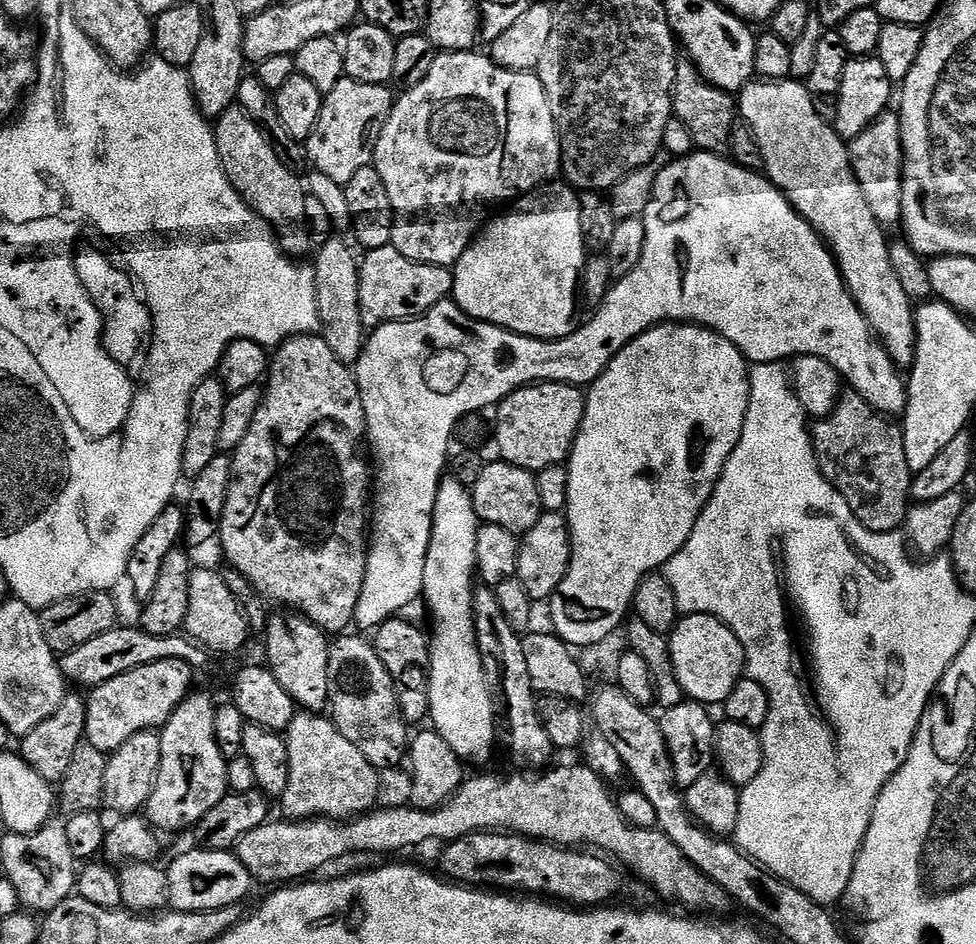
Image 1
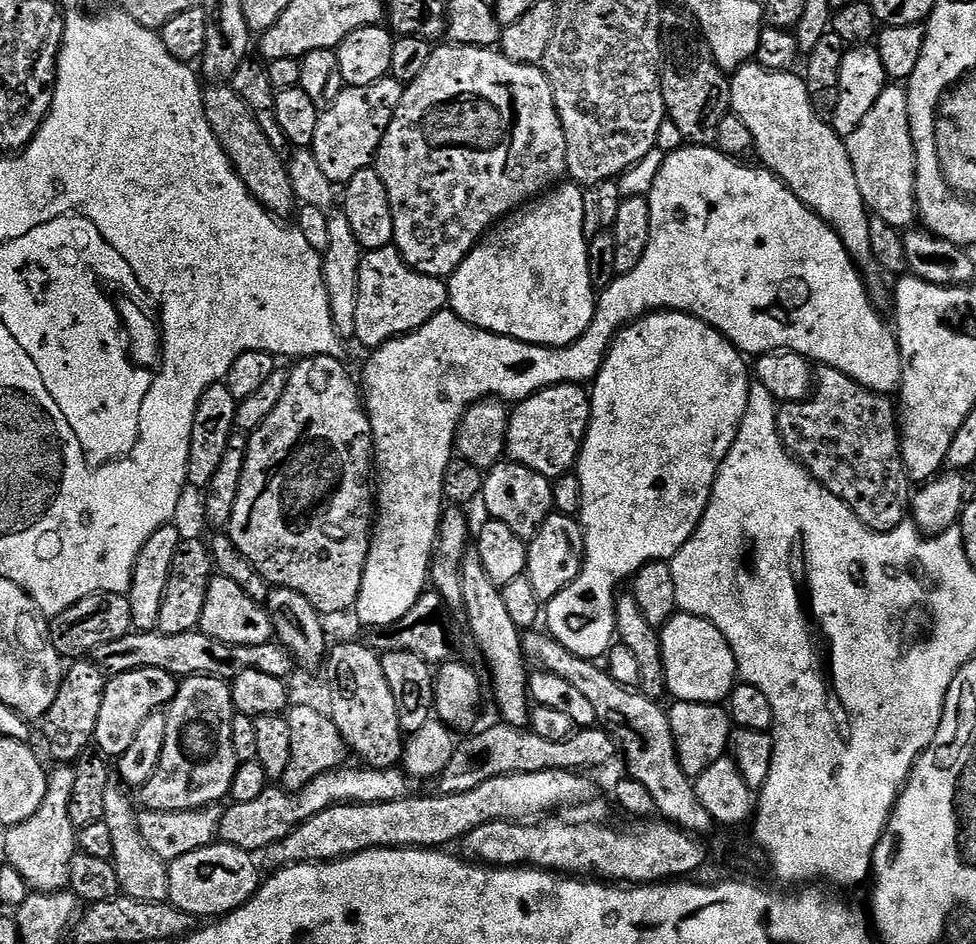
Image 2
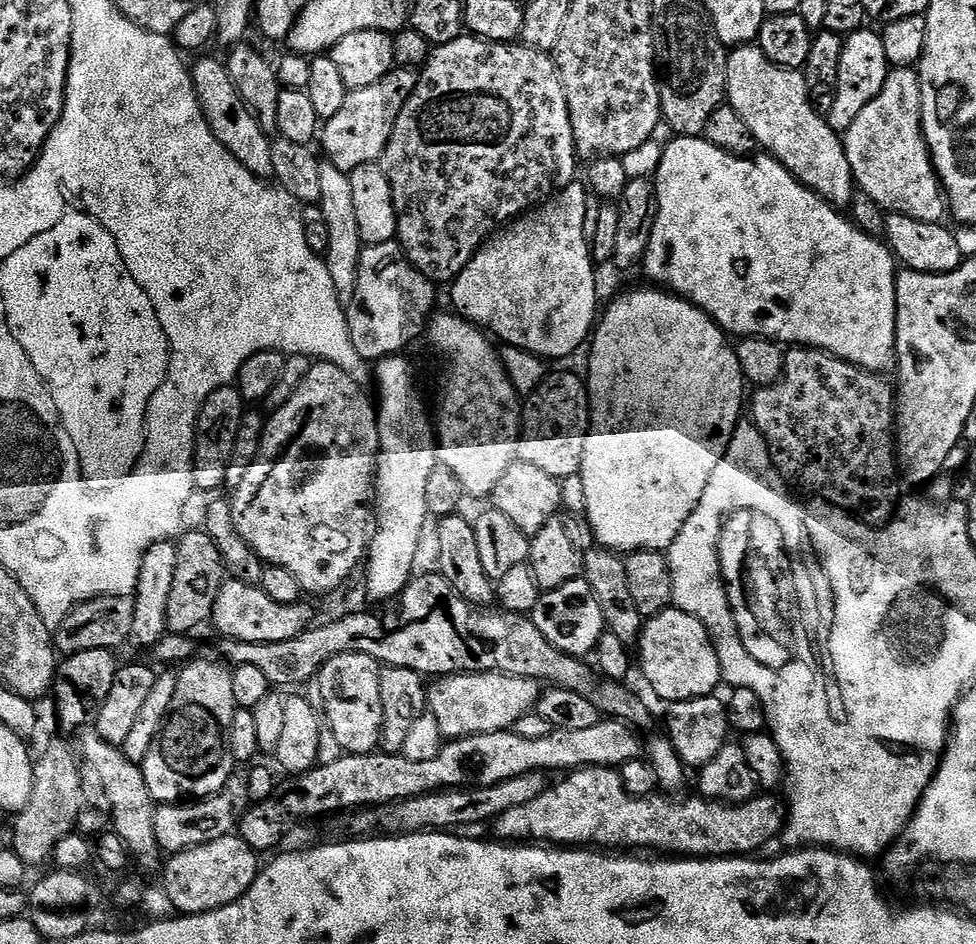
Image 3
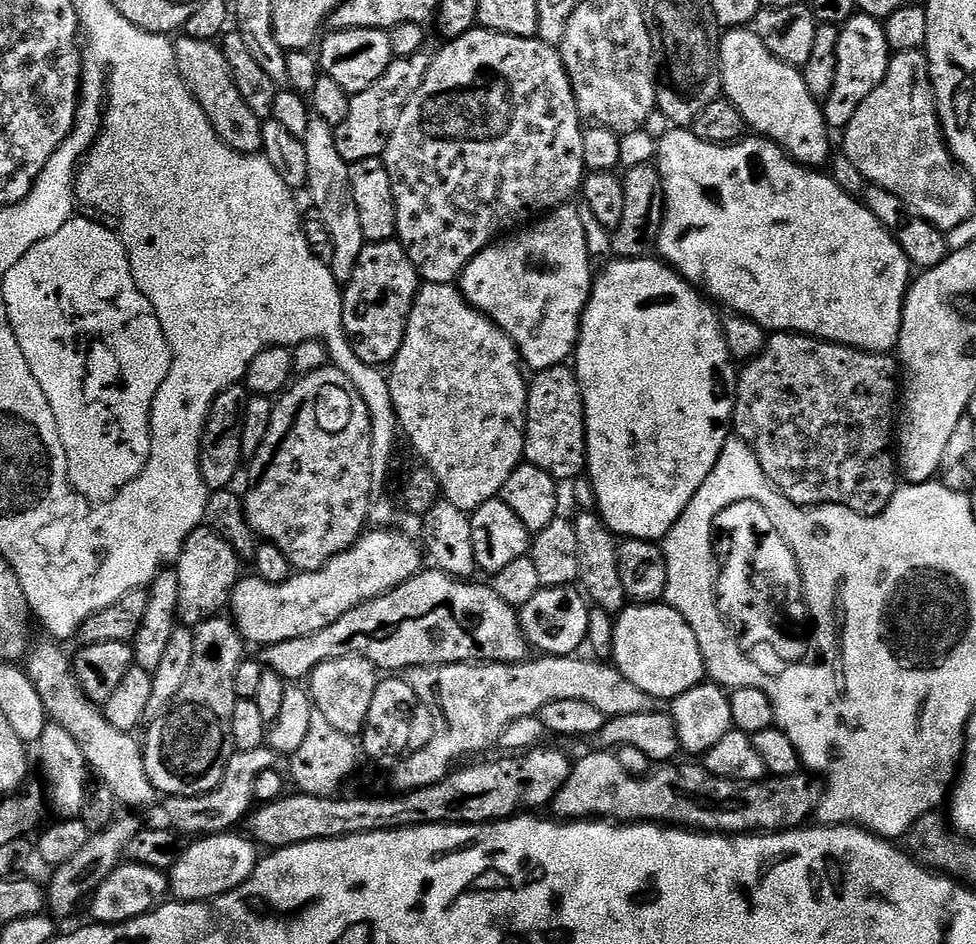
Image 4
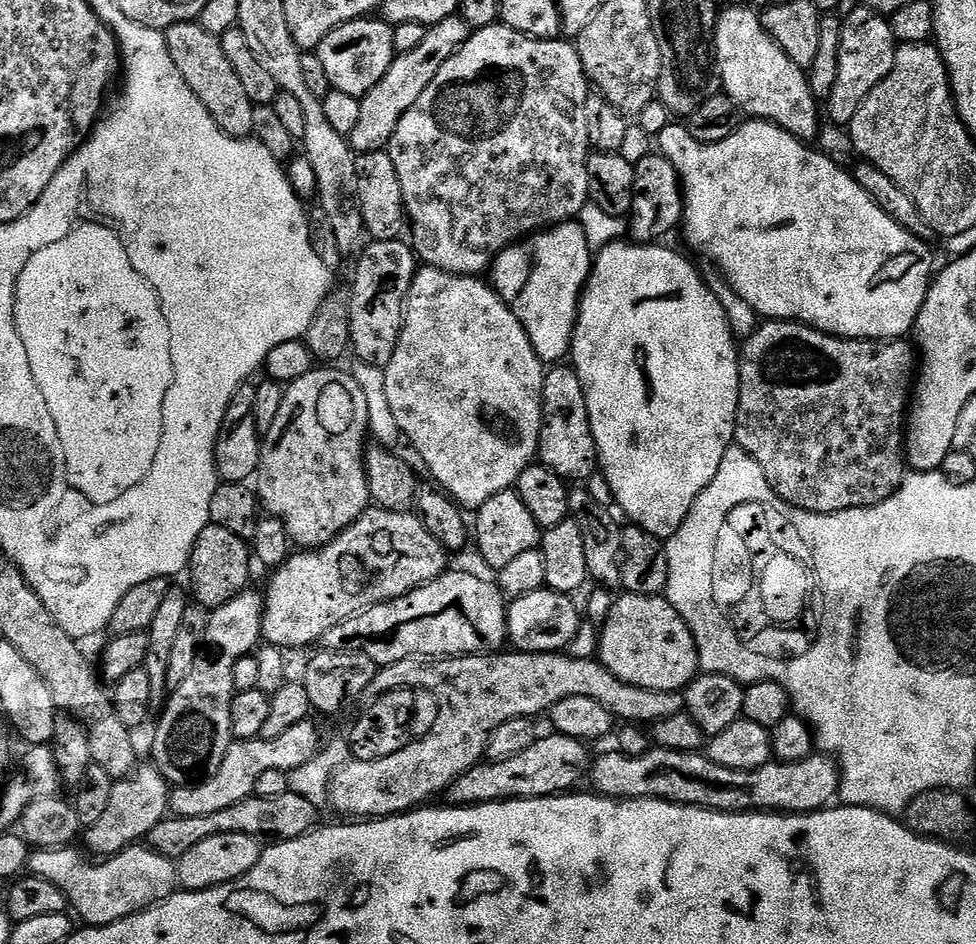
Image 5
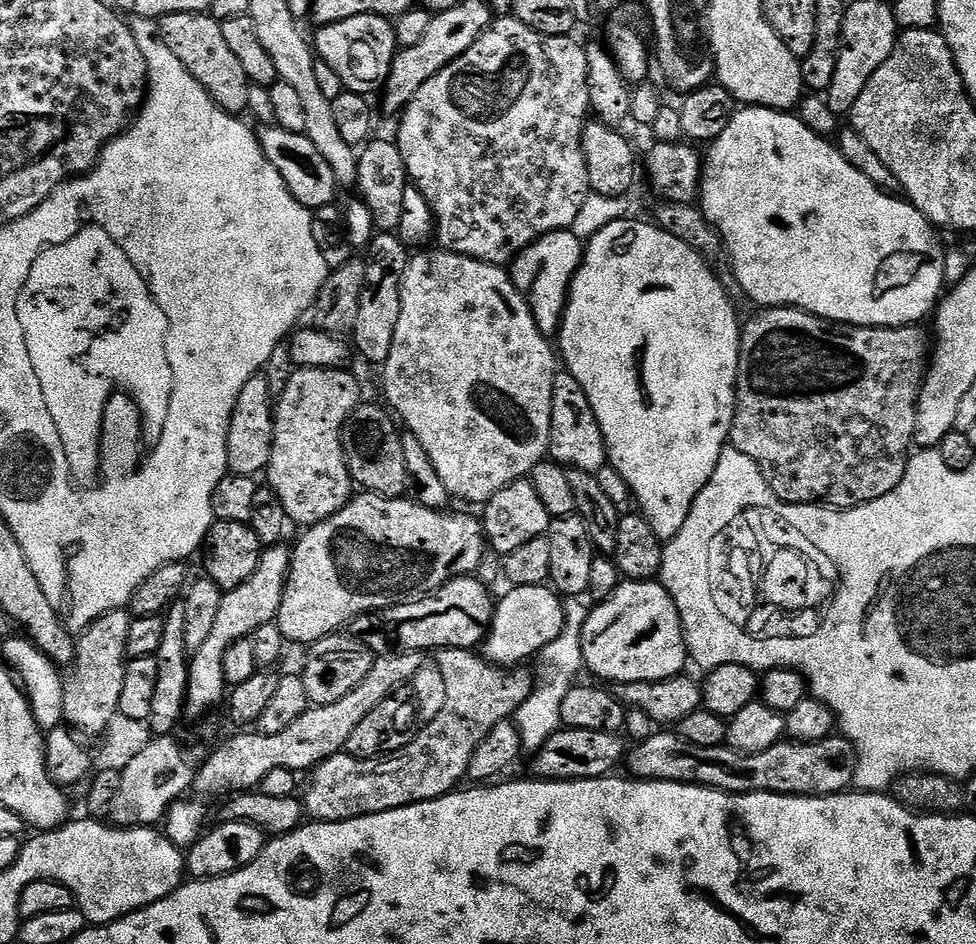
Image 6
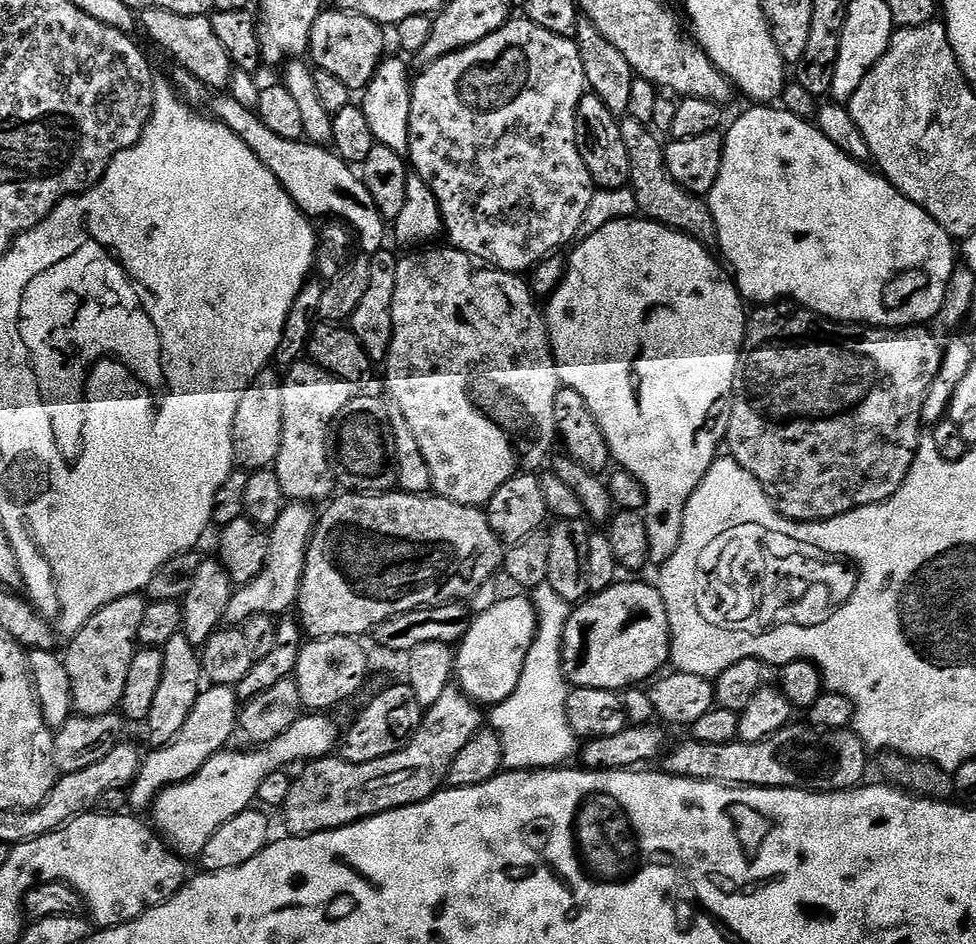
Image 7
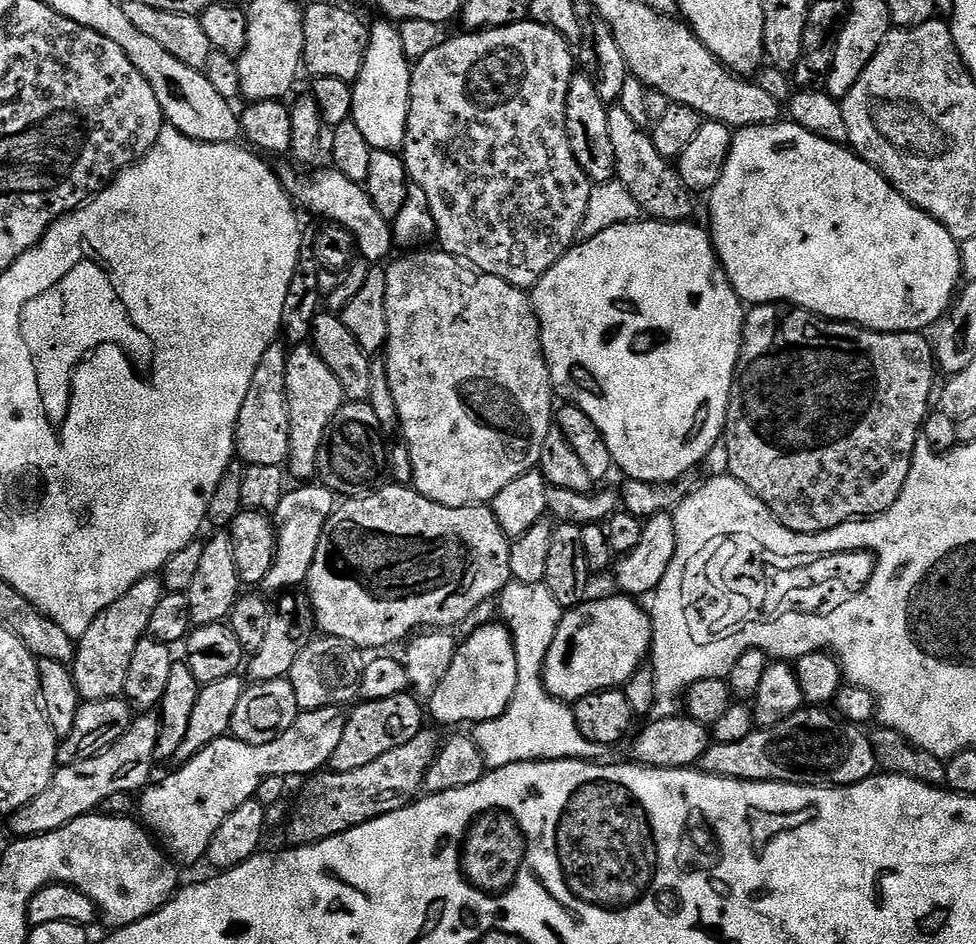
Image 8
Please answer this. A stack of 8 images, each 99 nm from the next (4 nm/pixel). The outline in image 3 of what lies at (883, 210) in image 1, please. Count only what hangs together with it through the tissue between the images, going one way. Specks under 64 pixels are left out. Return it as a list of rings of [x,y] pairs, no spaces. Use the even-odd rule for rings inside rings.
[[[915,67],[892,68],[878,98],[869,102],[842,134],[844,153],[850,162],[855,187],[874,198],[874,202],[878,202],[885,213],[897,212],[927,224],[939,224],[945,219],[943,216],[946,216],[946,197],[940,177],[936,175],[936,167],[932,164],[932,151],[928,149],[921,126],[920,73]]]

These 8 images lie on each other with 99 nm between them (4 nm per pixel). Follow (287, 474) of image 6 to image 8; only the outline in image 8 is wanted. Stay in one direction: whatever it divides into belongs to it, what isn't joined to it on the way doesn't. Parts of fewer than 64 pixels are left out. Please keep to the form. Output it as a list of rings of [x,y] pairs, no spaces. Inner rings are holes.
[[[311,343],[297,344],[289,351],[288,366],[286,372],[286,384],[288,386],[288,405],[292,414],[292,442],[290,444],[291,475],[297,476],[297,481],[308,482],[313,479],[316,472],[316,459],[321,459],[322,449],[326,444],[328,429],[332,426],[332,419],[338,414],[338,410],[346,403],[344,383],[336,376],[334,370],[320,357],[320,353]]]

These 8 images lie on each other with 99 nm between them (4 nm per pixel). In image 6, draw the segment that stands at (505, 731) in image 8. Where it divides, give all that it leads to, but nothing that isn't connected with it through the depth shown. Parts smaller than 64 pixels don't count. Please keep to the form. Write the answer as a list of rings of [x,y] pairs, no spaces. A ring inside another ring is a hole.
[[[568,598],[562,604],[562,634],[554,638],[550,646],[546,646],[538,657],[540,663],[540,680],[533,687],[531,694],[522,702],[520,709],[516,711],[514,723],[520,735],[520,747],[529,753],[536,753],[554,733],[561,731],[560,711],[562,710],[562,698],[568,693],[569,685],[564,680],[572,680],[584,668],[584,659],[580,653],[582,640],[582,626],[586,615],[586,608],[580,605],[576,598]]]

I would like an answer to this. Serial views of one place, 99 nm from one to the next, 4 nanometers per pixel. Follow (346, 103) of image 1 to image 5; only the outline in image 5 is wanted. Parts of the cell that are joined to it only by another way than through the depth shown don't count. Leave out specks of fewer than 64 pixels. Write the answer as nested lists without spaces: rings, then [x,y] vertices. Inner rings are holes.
[[[459,14],[446,18],[442,22],[431,25],[428,28],[426,38],[414,50],[401,52],[392,61],[390,70],[374,86],[374,90],[367,92],[360,100],[358,110],[358,122],[354,125],[350,137],[353,152],[382,152],[388,147],[388,143],[394,138],[394,130],[398,130],[398,122],[410,110],[410,106],[434,82],[434,74],[444,63],[452,57],[461,46],[468,41],[470,29],[468,23]]]

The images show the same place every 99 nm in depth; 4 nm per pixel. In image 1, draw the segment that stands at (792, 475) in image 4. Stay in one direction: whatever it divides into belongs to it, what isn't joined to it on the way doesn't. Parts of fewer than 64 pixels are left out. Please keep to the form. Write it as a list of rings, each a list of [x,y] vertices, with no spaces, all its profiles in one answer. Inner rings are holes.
[[[851,390],[845,391],[836,401],[835,410],[830,415],[823,417],[820,424],[811,429],[812,449],[816,452],[816,461],[821,474],[846,498],[846,506],[858,518],[858,522],[871,532],[895,532],[903,525],[908,517],[910,497],[912,495],[913,472],[906,462],[906,446],[904,433],[896,428],[891,419],[885,418],[873,410],[858,393]]]

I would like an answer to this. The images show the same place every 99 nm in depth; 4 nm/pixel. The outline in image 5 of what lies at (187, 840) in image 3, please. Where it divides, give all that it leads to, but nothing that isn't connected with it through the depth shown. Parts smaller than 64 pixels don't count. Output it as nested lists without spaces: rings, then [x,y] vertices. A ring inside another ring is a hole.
[[[311,719],[298,722],[298,726],[290,726],[290,730],[278,734],[278,738],[233,742],[228,748],[226,758],[222,758],[222,766],[218,766],[214,774],[210,774],[205,780],[182,784],[171,789],[168,804],[171,815],[199,818],[205,814],[215,814],[217,810],[226,810],[255,793],[258,777],[265,770],[282,770],[289,773],[309,762],[322,747],[320,732],[312,723]]]

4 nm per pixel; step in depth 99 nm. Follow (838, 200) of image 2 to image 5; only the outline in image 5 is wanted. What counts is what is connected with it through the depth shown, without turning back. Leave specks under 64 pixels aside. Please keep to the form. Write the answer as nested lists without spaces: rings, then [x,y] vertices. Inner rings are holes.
[[[728,8],[716,17],[716,30],[714,33],[714,64],[718,69],[718,80],[724,83],[723,91],[741,109],[749,113],[749,117],[758,120],[767,120],[770,124],[776,124],[784,128],[790,134],[794,134],[805,142],[817,139],[818,123],[816,124],[816,107],[818,101],[813,96],[805,69],[790,62],[786,54],[766,34],[766,30],[760,24],[759,15],[748,8]]]

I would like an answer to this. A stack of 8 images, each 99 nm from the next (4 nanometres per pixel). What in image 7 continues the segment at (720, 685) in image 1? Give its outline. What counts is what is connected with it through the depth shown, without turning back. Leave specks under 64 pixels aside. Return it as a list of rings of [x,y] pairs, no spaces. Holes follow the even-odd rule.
[[[617,582],[606,590],[589,595],[587,600],[569,611],[563,654],[564,674],[568,677],[569,685],[578,688],[627,690],[643,685],[643,680],[651,681],[661,671],[659,668],[669,663],[672,655],[670,618],[666,614],[666,602],[662,602],[659,587]]]

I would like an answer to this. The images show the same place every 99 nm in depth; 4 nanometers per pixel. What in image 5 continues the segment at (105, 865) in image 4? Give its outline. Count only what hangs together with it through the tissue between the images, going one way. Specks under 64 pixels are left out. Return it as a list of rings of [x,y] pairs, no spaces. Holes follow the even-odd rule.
[[[148,763],[139,765],[129,776],[114,782],[108,805],[96,824],[85,829],[85,849],[96,858],[116,856],[124,849],[145,839],[147,834],[169,813],[170,785],[163,775]]]

